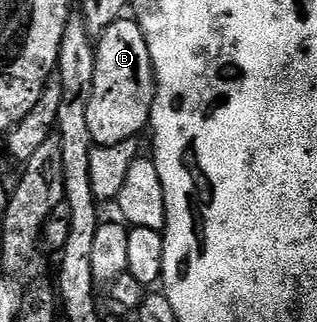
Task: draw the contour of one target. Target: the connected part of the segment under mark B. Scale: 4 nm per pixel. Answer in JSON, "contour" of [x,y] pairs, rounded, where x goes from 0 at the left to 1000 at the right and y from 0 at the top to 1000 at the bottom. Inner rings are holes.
{"contour":[[[388,56],[353,68],[353,81],[341,81],[341,93],[325,99],[303,124],[303,242],[290,242],[290,292],[278,317],[278,404],[284,407],[284,432],[300,450],[325,447],[328,453],[366,453],[394,435],[416,435],[445,425],[445,410],[464,407],[473,379],[473,332],[486,314],[486,208],[473,189],[467,168],[467,130],[448,102],[448,84],[435,78],[432,59]]]}

